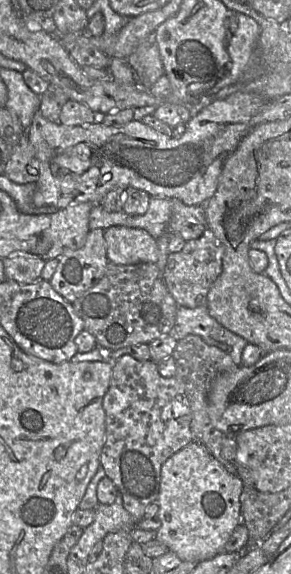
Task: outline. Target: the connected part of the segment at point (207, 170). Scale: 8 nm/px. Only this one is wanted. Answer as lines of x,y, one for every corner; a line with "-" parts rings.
234,92
225,99
210,103
193,115
179,138
157,132
134,119
120,127
106,126
102,122
66,126
49,121
38,109
27,130
40,163
32,203
37,208
52,206
56,209
81,202
101,204
110,190
132,187
147,192
150,197
176,198
189,206
205,205
215,193
225,159
250,132
250,119
267,102
268,100
253,92

